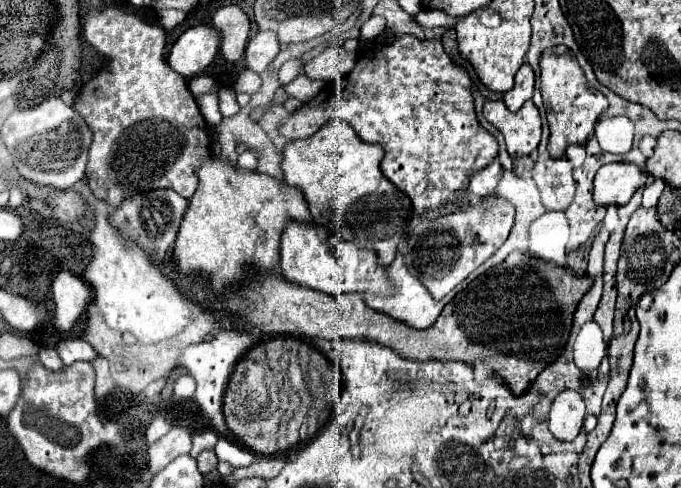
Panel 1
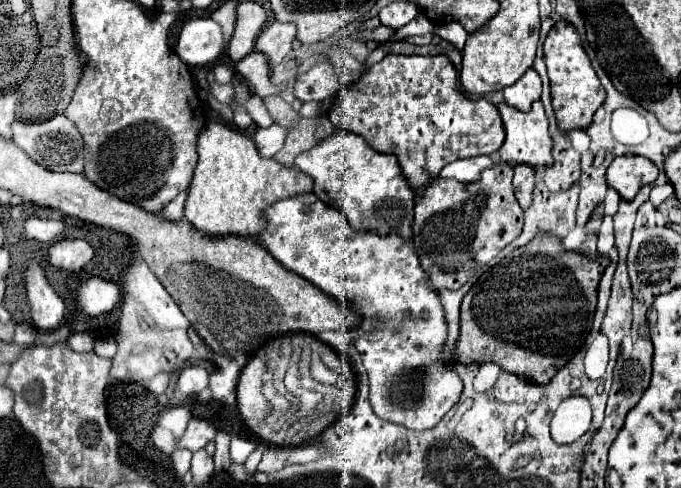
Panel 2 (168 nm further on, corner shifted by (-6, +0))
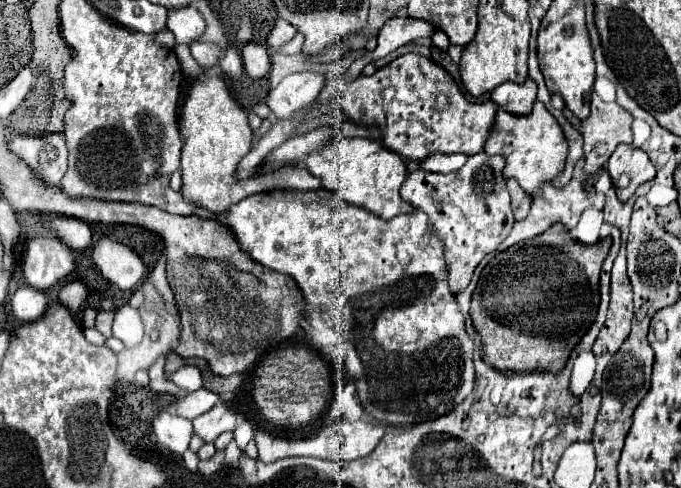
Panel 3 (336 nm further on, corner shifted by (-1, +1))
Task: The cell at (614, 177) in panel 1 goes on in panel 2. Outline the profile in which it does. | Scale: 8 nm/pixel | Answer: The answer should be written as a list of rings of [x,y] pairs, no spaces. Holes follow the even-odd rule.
[[[617,157],[607,169],[607,185],[613,187],[623,199],[631,201],[643,185],[657,179],[657,173],[657,167],[647,157]]]

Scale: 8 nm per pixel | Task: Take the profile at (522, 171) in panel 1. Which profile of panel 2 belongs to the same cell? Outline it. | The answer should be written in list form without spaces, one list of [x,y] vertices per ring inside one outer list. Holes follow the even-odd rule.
[[[517,165],[515,175],[513,175],[513,187],[515,187],[517,201],[523,209],[531,205],[533,185],[535,185],[535,171],[529,165]]]

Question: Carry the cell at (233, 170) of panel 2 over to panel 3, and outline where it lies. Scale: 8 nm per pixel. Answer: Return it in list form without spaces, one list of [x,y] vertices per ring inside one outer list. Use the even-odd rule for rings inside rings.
[[[176,46],[174,54],[182,64],[182,70],[192,78],[190,90],[184,98],[180,112],[180,136],[184,140],[182,146],[182,194],[190,198],[190,202],[198,202],[198,206],[206,208],[212,216],[220,214],[224,208],[228,210],[234,202],[242,198],[272,190],[272,188],[290,188],[290,190],[314,190],[320,188],[320,180],[312,176],[308,170],[300,166],[286,166],[282,170],[264,174],[258,172],[250,176],[246,182],[236,182],[234,170],[246,150],[252,146],[252,130],[248,126],[248,112],[242,108],[232,96],[230,84],[224,76],[208,76],[206,68],[202,68],[190,54],[188,46]]]

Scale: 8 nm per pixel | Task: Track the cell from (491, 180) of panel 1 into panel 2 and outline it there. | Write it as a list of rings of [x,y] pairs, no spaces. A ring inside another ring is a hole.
[[[471,157],[471,159],[459,159],[451,165],[447,165],[443,171],[441,171],[441,177],[443,179],[455,179],[455,181],[461,181],[461,183],[475,183],[481,175],[483,169],[489,169],[493,167],[495,161],[491,157]]]

